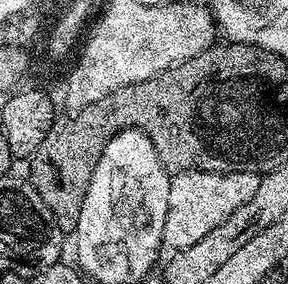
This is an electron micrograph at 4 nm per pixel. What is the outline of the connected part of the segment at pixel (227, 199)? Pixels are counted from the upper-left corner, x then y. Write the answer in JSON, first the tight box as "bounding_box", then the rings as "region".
{"bounding_box":[163,172,261,250],"region":[[[176,172],[171,176],[169,186],[169,210],[165,210],[165,230],[163,231],[163,242],[168,249],[178,250],[185,246],[193,246],[193,242],[199,242],[209,234],[216,226],[221,226],[233,210],[245,206],[253,193],[257,191],[261,176],[257,172]]]}

